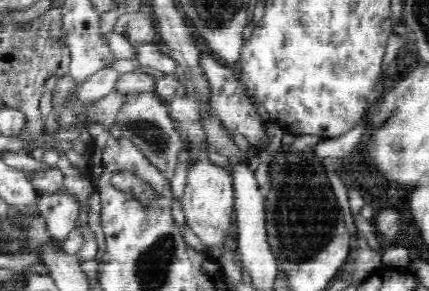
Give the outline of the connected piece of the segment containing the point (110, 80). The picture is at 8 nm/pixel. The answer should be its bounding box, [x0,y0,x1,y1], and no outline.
[77,67,122,103]

